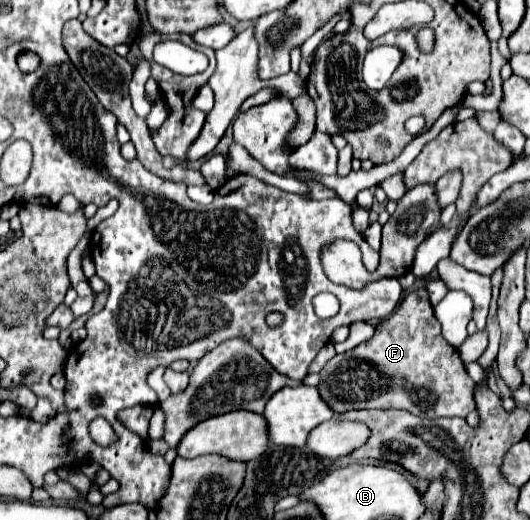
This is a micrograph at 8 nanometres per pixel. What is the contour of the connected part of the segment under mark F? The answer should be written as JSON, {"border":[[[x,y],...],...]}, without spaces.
{"border":[[[415,288],[411,294],[407,294],[399,304],[397,312],[393,312],[387,320],[381,320],[375,326],[373,338],[345,352],[345,358],[347,358],[345,366],[331,366],[329,360],[319,372],[321,398],[335,412],[361,410],[361,408],[401,408],[421,418],[441,418],[441,416],[465,418],[471,410],[475,410],[475,398],[473,398],[475,382],[469,378],[459,358],[459,352],[451,344],[447,344],[447,340],[441,336],[441,328],[433,314],[427,288]]]}

